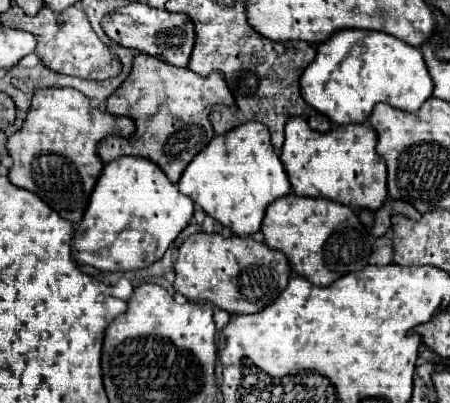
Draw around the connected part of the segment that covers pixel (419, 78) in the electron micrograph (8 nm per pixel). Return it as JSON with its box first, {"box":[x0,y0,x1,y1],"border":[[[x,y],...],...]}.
{"box":[300,30,432,124],"border":[[[338,30],[318,46],[316,60],[300,78],[302,98],[336,124],[362,124],[378,102],[414,112],[432,96],[432,80],[420,48],[386,32]]]}

